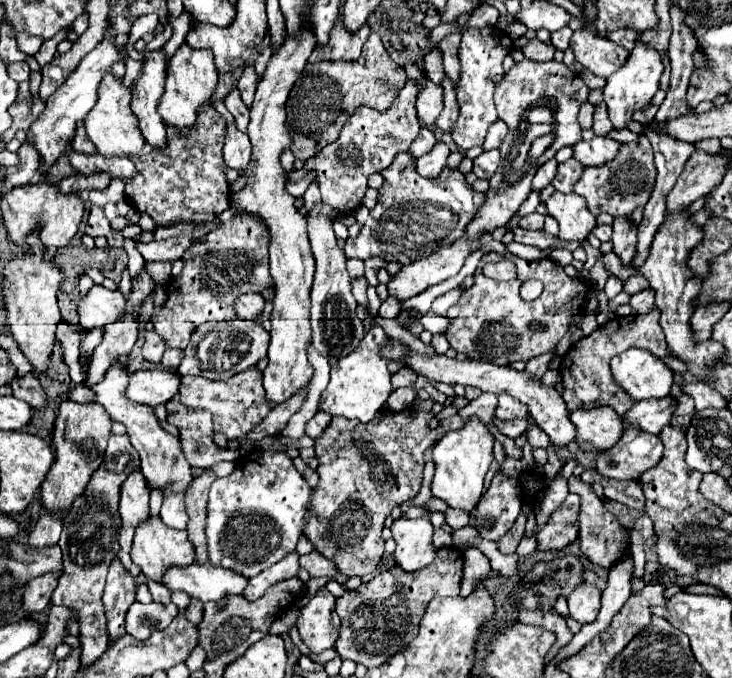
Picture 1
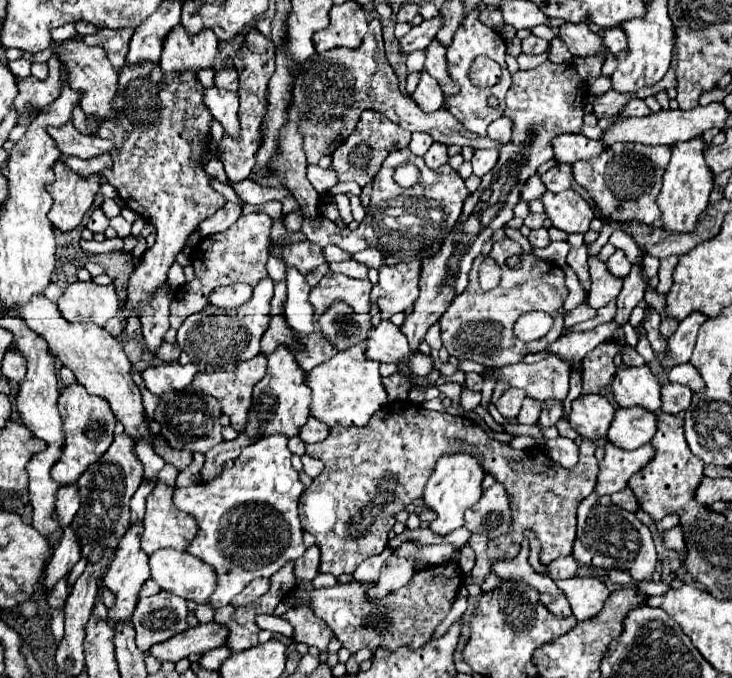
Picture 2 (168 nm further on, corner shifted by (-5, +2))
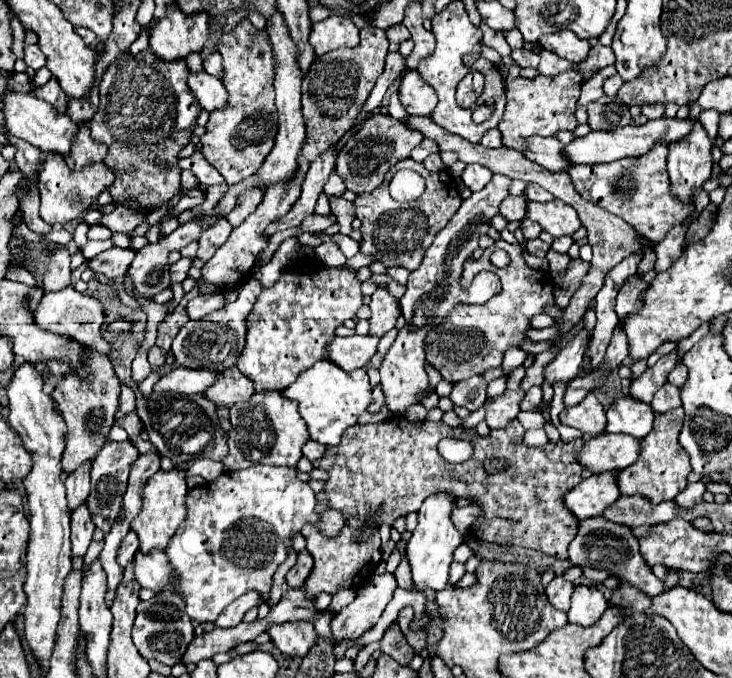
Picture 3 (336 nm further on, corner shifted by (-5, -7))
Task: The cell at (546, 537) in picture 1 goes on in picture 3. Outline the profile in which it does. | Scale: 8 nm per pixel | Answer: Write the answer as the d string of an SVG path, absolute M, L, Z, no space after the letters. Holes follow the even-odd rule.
M406 418L349 427L340 446L330 448L326 456L312 462L314 468L322 468L330 474L326 488L320 492L320 506L336 508L346 514L346 526L334 540L322 538L322 534L312 526L308 528L308 524L300 530L314 558L314 568L304 582L306 598L314 600L320 592L336 594L342 588L356 590L362 586L382 560L378 526L384 522L392 524L400 516L418 512L420 504L436 492L446 492L454 498L470 498L482 508L480 520L472 526L472 534L478 540L536 548L566 560L568 546L578 532L578 522L562 508L562 494L582 480L582 468L574 462L574 454L584 446L584 440L558 440L532 448L524 444L524 432L518 418L506 428L490 430L488 436L478 436L476 430L472 430L474 454L470 460L454 466L440 458L436 446L444 436L460 438L462 434L462 440L466 440L462 428L426 420L412 424ZM486 458L506 460L508 468L496 476L488 476L484 472Z

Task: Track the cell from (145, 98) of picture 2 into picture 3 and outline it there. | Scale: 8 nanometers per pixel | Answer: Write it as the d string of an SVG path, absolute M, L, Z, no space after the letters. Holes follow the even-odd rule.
M140 52L136 56L122 54L106 68L100 82L100 106L90 120L90 130L96 142L108 146L104 164L116 174L114 184L108 188L114 202L134 198L144 208L150 208L162 206L180 192L176 154L190 142L200 114L198 100L186 86L186 74L184 58L164 62L154 52ZM156 160L168 162L170 170L158 170L154 166Z

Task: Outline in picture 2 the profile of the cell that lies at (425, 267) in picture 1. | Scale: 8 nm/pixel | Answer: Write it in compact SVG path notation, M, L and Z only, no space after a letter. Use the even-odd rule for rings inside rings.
M422 261L382 265L378 271L380 271L378 307L382 319L390 319L394 313L408 311L420 295Z

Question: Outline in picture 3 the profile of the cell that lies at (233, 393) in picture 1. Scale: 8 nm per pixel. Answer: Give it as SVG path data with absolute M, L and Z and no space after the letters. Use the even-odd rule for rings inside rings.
M236 368L224 370L218 376L218 382L206 390L206 396L216 404L216 406L226 406L230 408L238 400L248 400L254 394L254 386L250 380L246 380L244 374L238 374Z

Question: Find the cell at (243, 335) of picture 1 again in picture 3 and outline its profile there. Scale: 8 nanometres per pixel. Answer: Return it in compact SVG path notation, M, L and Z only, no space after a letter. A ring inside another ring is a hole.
M248 280L244 284L238 300L226 306L230 308L230 322L208 322L208 320L186 322L172 342L176 364L184 368L194 368L194 370L204 368L204 370L216 370L216 372L224 372L226 368L232 368L246 342L246 316L254 306L254 298L258 296L258 290L262 290L262 284L256 280Z

